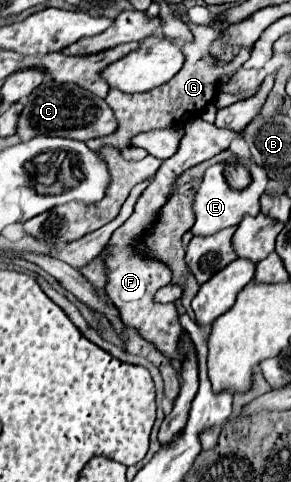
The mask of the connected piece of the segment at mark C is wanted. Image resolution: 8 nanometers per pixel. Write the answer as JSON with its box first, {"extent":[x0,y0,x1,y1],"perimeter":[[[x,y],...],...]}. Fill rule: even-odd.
{"extent":[17,84,117,140],"perimeter":[[[41,84],[31,92],[27,98],[27,104],[19,118],[17,136],[21,140],[31,140],[35,136],[61,136],[61,138],[73,138],[73,140],[91,140],[99,136],[107,136],[115,132],[117,120],[107,106],[107,102],[75,84]]]}

